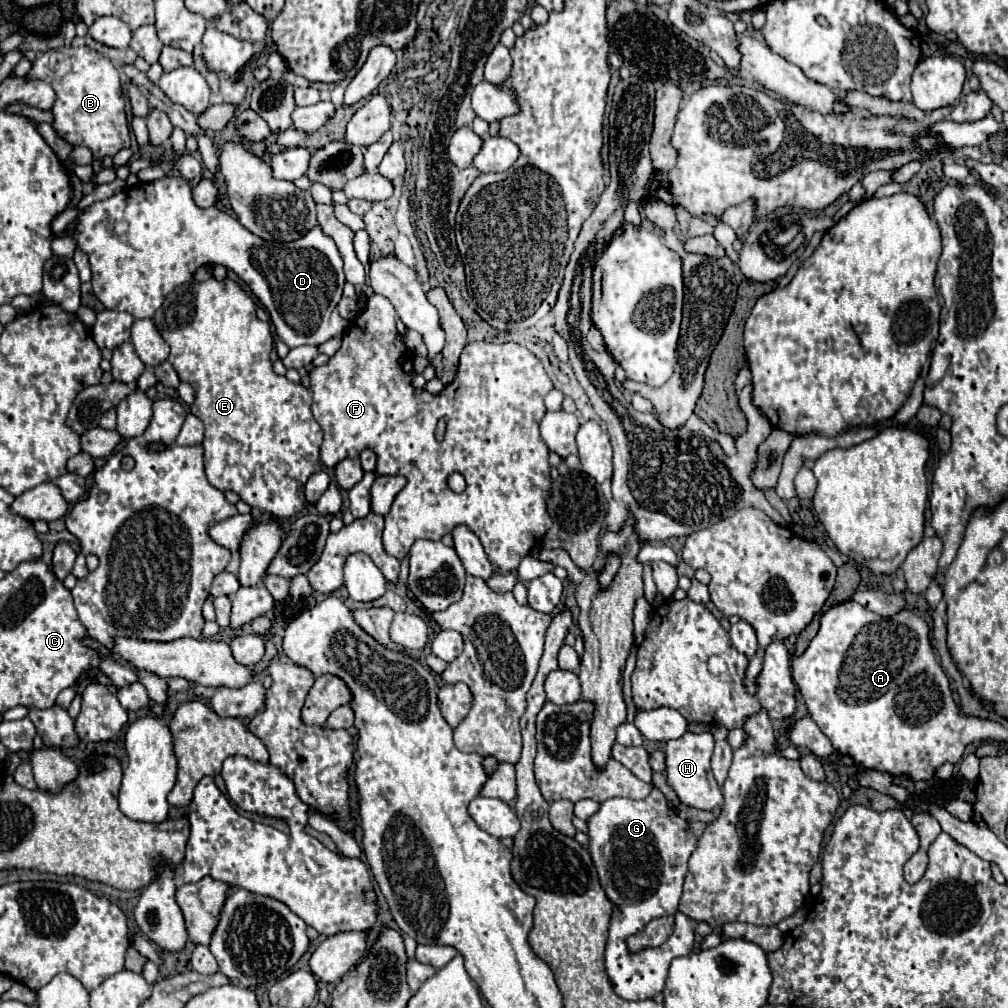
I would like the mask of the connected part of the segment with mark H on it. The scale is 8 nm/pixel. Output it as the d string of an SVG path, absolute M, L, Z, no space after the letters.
M686 732L678 740L668 740L664 754L666 754L666 784L678 794L680 802L692 808L700 810L714 810L722 806L724 798L720 792L720 786L716 784L712 770L710 770L710 758L714 752L714 736L710 732L692 734Z

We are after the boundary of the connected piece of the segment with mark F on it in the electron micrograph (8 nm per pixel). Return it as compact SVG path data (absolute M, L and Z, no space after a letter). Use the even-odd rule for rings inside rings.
M372 294L368 300L366 300L366 306L364 310L352 320L352 326L348 328L348 332L344 334L342 338L342 346L340 350L330 356L330 360L324 364L324 366L318 366L318 368L312 368L312 372L309 372L310 390L314 394L314 402L312 402L311 410L314 412L314 418L316 422L320 424L320 428L324 430L324 442L320 446L320 460L324 464L338 464L342 458L354 458L356 454L360 454L362 450L370 448L376 456L378 456L378 462L376 462L376 476L404 476L408 480L408 484L400 490L400 494L395 497L391 509L386 516L384 516L384 548L390 556L394 556L396 560L404 560L406 554L408 554L408 548L414 544L414 540L418 538L426 538L426 540L442 540L444 534L450 534L456 526L466 526L468 530L472 530L484 550L486 550L486 556L492 564L496 564L502 572L512 572L518 568L520 560L524 556L528 556L528 552L542 540L544 532L552 526L552 518L548 516L548 510L546 510L546 502L548 502L548 496L552 496L552 478L550 478L550 464L548 464L548 448L538 432L538 424L540 420L544 418L546 414L546 406L544 406L544 396L552 390L552 382L542 366L542 362L524 346L516 344L516 342L504 342L504 348L500 348L500 344L492 344L492 342L470 342L466 344L466 348L462 350L460 354L460 364L458 364L458 370L456 370L456 376L454 380L438 394L416 394L414 392L414 386L412 386L412 378L414 378L414 368L412 368L412 360L414 360L414 354L404 346L404 338L402 334L396 330L396 310L392 306L392 302L380 294ZM442 416L448 416L448 426L446 426L446 436L442 442L436 440L434 436L434 430L436 430L436 424ZM452 472L460 472L464 478L466 478L466 490L462 494L456 494L452 492L444 478L450 476Z

